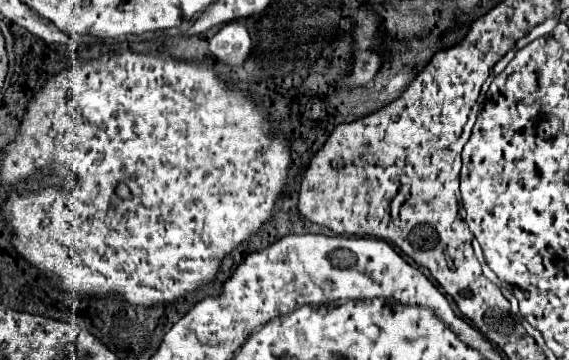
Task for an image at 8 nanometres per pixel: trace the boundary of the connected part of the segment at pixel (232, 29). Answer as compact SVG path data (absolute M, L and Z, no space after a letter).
M229 22L211 38L209 50L225 64L243 64L251 50L251 36L241 22Z

